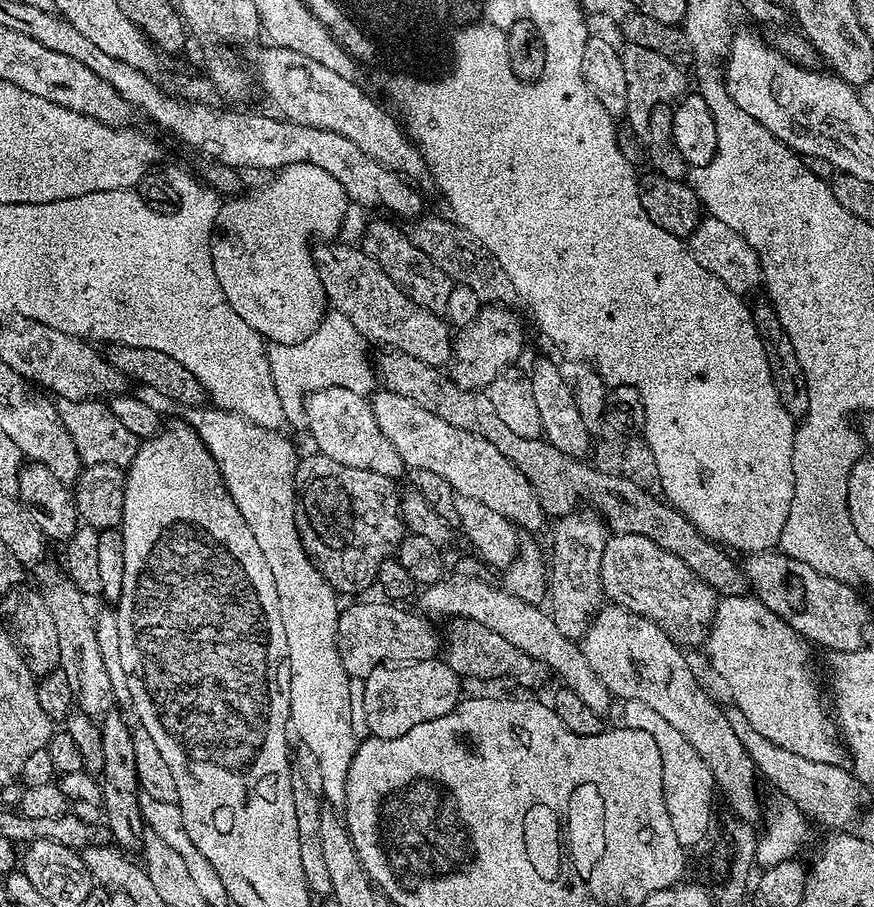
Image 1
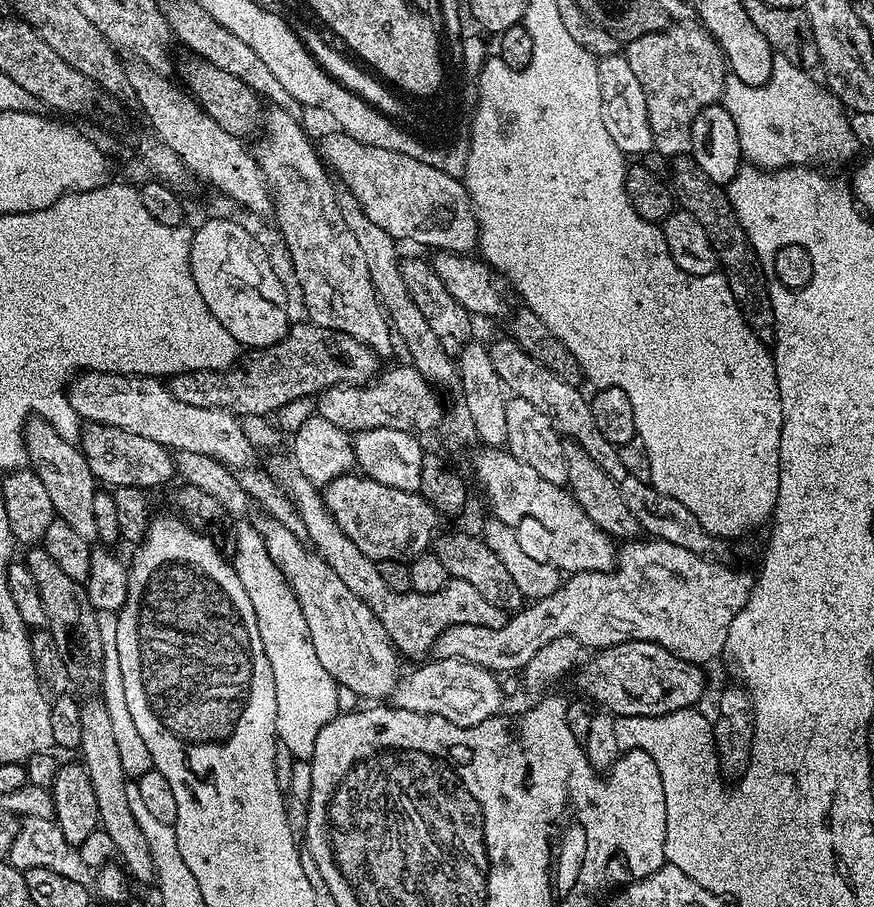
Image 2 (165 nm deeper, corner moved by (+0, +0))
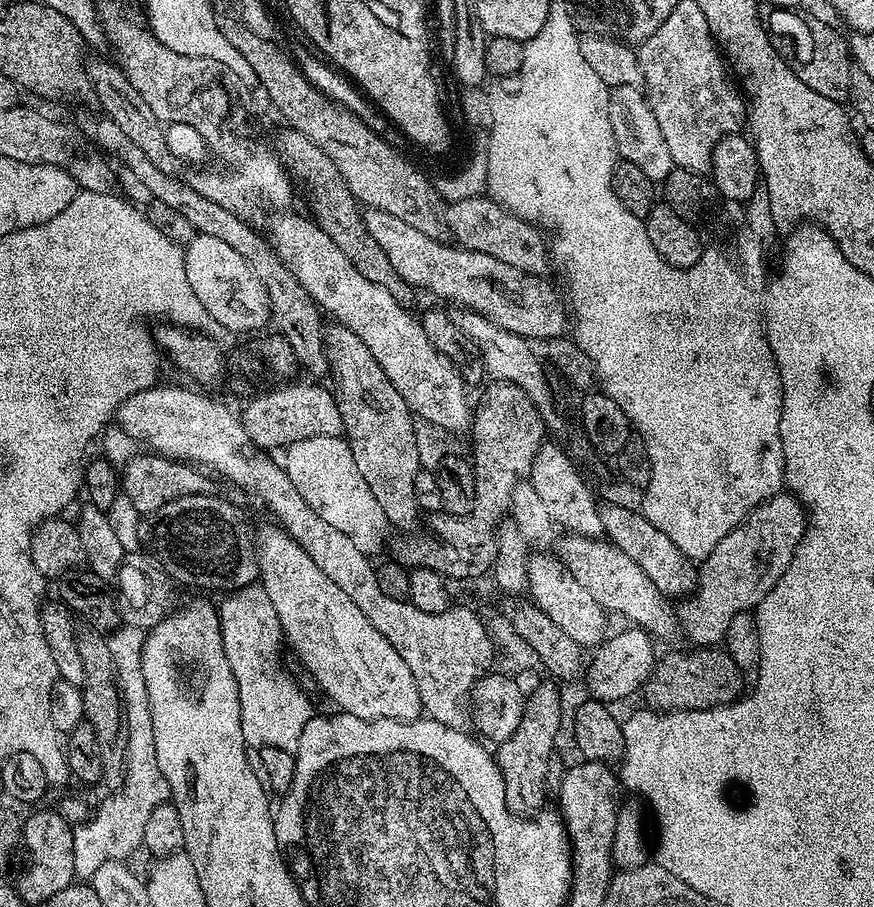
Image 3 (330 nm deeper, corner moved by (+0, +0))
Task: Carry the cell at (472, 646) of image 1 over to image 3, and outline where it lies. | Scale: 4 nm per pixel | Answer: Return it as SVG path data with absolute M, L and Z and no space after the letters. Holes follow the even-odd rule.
M712 646L707 650L692 650L696 652L672 652L669 656L661 655L656 661L656 669L648 676L642 689L642 697L649 709L661 714L665 712L689 712L690 710L706 710L707 708L722 708L736 703L745 691L746 677L740 672L734 658L725 650Z

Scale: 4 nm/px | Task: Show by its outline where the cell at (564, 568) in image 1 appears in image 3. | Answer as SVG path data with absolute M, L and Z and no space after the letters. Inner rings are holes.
M540 684L533 692L527 693L518 730L510 738L503 740L494 752L504 779L508 809L525 818L535 816L545 807L544 787L548 784L548 763L552 760L556 735L560 732L560 719L564 716L564 708L560 705L560 692L555 688L557 685L552 684Z

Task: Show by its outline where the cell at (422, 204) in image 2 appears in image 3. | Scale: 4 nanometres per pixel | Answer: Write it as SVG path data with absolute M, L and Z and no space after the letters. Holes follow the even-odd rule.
M487 195L449 203L442 215L450 236L452 232L451 239L461 248L469 248L478 254L490 254L490 258L498 258L509 266L518 266L518 270L526 270L535 276L544 276L547 268L550 268L550 248L545 233L533 221L507 212L497 200Z

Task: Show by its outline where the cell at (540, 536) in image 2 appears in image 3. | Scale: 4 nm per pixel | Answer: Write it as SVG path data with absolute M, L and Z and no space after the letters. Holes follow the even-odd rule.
M565 535L565 540L559 541L559 557L563 564L578 578L578 583L586 586L586 591L594 597L594 602L603 606L605 613L617 612L625 616L625 621L646 629L648 635L660 640L676 640L682 636L680 618L673 601L664 596L646 578L642 566L637 566L627 554L622 554L607 539L590 536Z

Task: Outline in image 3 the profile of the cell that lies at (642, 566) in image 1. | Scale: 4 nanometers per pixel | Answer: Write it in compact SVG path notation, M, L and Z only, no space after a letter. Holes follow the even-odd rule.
M781 490L776 495L771 496L766 502L762 502L750 513L744 523L739 524L699 565L696 578L696 590L694 598L683 601L684 605L679 605L678 615L680 627L693 640L696 646L716 646L725 639L730 622L736 614L743 612L751 613L770 594L770 590L782 578L782 574L792 565L794 554L802 542L805 532L808 530L808 513L803 504L795 496L787 491Z

